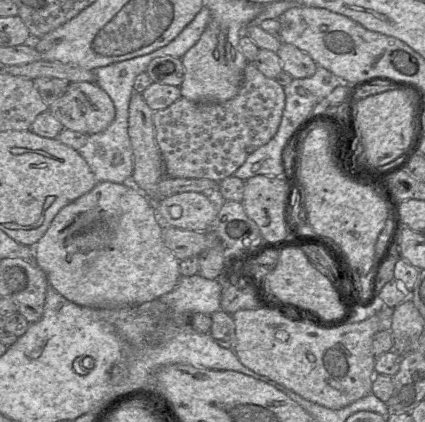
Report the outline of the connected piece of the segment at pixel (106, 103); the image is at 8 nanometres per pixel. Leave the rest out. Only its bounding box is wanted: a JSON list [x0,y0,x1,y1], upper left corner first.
[48,82,115,135]

